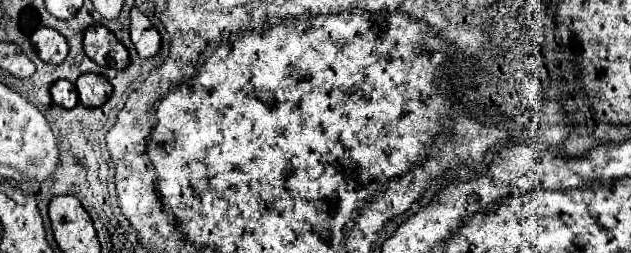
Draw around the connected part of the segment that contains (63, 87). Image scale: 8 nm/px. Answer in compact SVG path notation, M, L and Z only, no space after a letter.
M58 80L52 88L50 88L52 100L62 106L62 108L74 108L78 104L78 92L76 86L68 80Z

